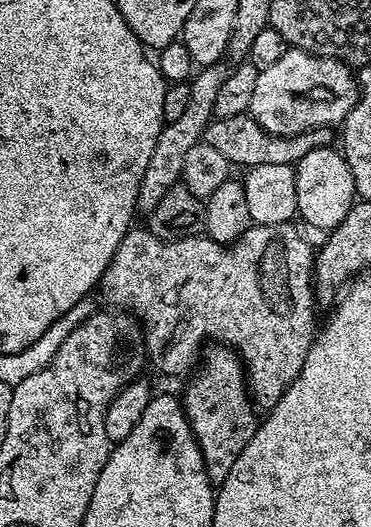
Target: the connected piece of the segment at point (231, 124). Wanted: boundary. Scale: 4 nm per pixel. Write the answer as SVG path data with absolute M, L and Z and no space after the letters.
M240 114L230 118L217 118L210 122L209 127L205 130L203 140L215 148L220 155L225 156L226 160L234 167L248 168L259 164L287 164L293 166L300 158L307 156L307 152L311 152L320 146L330 145L334 138L334 131L329 128L308 130L295 136L277 138L271 132L267 132L253 118Z

